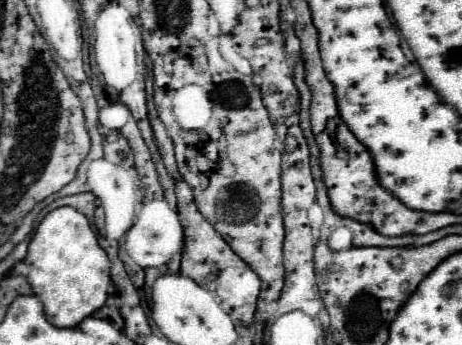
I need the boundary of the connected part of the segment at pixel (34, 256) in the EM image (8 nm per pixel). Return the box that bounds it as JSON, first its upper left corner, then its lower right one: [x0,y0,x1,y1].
[25,206,111,328]

